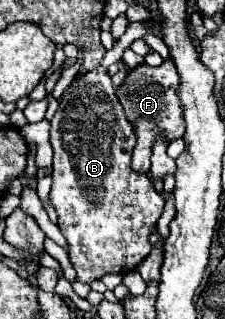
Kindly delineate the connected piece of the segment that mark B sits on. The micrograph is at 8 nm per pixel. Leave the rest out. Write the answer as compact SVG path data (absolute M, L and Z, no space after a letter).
M103 66L91 70L91 74L77 76L61 96L59 110L51 120L51 144L55 156L49 196L59 216L57 226L69 244L69 260L77 272L77 280L91 284L105 274L125 274L135 270L149 254L149 234L163 212L165 200L155 192L147 174L137 174L131 168L137 138Z

